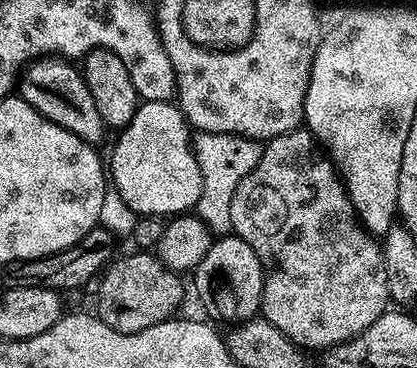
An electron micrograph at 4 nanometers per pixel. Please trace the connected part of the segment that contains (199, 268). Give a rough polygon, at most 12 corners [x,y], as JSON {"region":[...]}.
{"region":[[217,237],[197,264],[209,319],[260,314],[264,266],[248,242]]}

